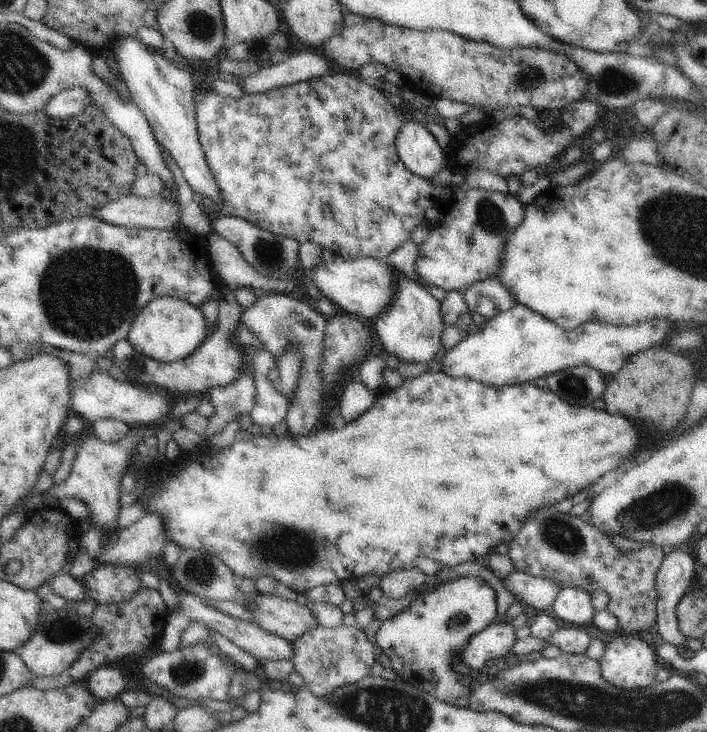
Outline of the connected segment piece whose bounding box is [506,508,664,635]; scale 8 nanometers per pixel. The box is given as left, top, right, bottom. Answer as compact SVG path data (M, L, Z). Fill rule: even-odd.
M544 508L532 514L522 526L520 534L506 544L510 547L508 558L516 572L557 582L561 589L574 587L589 593L604 590L609 596L605 610L612 616L616 616L625 634L637 635L644 630L653 631L657 619L655 578L664 557L662 547L650 544L637 550L621 550L608 535L600 532L589 522L584 522L580 518L572 518L568 514L554 514L554 508Z

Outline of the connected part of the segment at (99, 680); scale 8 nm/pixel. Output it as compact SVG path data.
M102 665L89 675L87 688L98 702L106 702L120 697L126 690L126 682L118 668Z

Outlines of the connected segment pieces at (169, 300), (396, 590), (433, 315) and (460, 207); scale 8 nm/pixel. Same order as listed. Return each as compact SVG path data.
M158 296L138 313L127 339L141 355L161 363L173 363L189 357L208 338L207 333L208 323L199 308L174 297Z
M418 569L395 570L380 576L379 588L383 595L391 599L399 599L414 592L422 583L430 583L433 577L425 575Z
M398 270L397 294L391 306L379 315L370 324L378 336L388 354L396 356L400 362L416 362L416 364L430 364L443 353L441 336L445 329L441 313L441 302L424 287L405 278Z
M460 188L445 189L443 196L437 206L440 208L440 215L434 224L430 224L429 238L419 247L419 258L416 266L417 271L424 282L432 286L440 286L446 291L458 291L463 293L474 283L494 279L503 266L503 255L505 246L512 232L522 224L525 210L519 205L518 200L508 192L502 194L481 188L460 190Z

